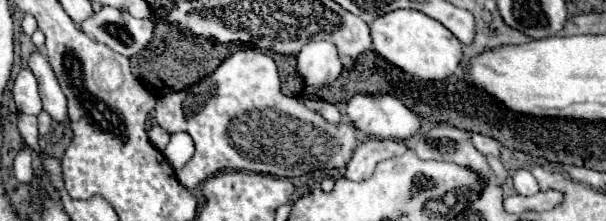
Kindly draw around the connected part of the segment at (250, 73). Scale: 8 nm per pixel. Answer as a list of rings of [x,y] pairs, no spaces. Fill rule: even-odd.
[[[242,49],[234,53],[198,85],[160,97],[156,101],[154,119],[170,135],[180,131],[188,133],[196,145],[194,157],[176,174],[178,181],[204,181],[220,169],[246,169],[276,177],[298,177],[316,169],[344,167],[348,163],[348,157],[352,157],[352,149],[358,143],[352,123],[332,125],[324,121],[316,111],[306,109],[296,97],[282,95],[276,63],[272,61],[272,57],[256,49]]]

